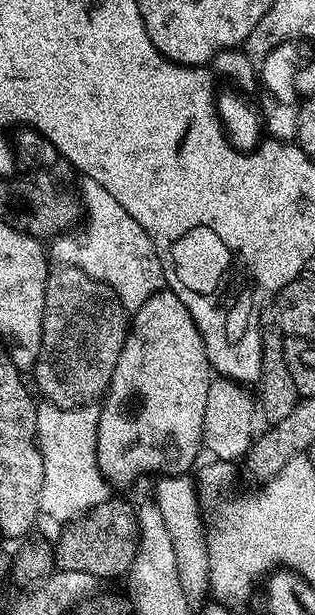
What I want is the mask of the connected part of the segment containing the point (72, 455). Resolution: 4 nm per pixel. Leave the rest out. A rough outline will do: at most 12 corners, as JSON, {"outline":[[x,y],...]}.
{"outline":[[100,406],[36,408],[40,509],[67,524],[110,497]]}

